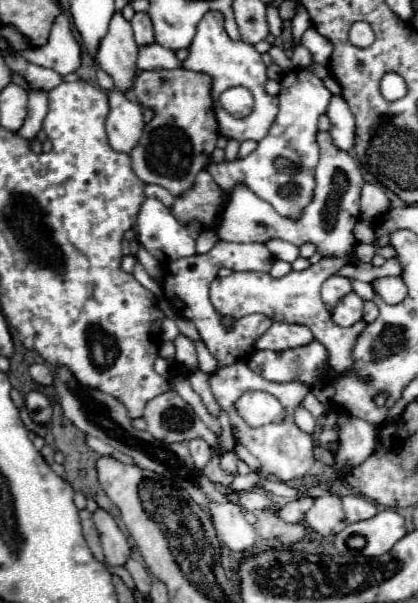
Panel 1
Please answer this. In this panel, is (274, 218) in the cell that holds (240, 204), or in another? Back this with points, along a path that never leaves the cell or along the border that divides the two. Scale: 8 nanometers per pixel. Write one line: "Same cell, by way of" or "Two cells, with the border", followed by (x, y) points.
Same cell, by way of (257, 212)

